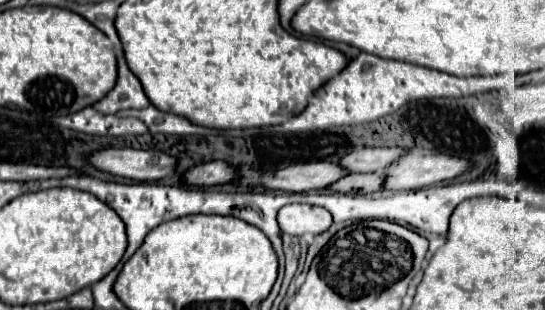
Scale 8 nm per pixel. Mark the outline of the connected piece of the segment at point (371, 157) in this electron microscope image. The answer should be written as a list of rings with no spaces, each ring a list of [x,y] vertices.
[[[364,148],[346,154],[340,164],[348,172],[382,172],[386,166],[392,166],[402,154],[408,154],[408,148]]]

